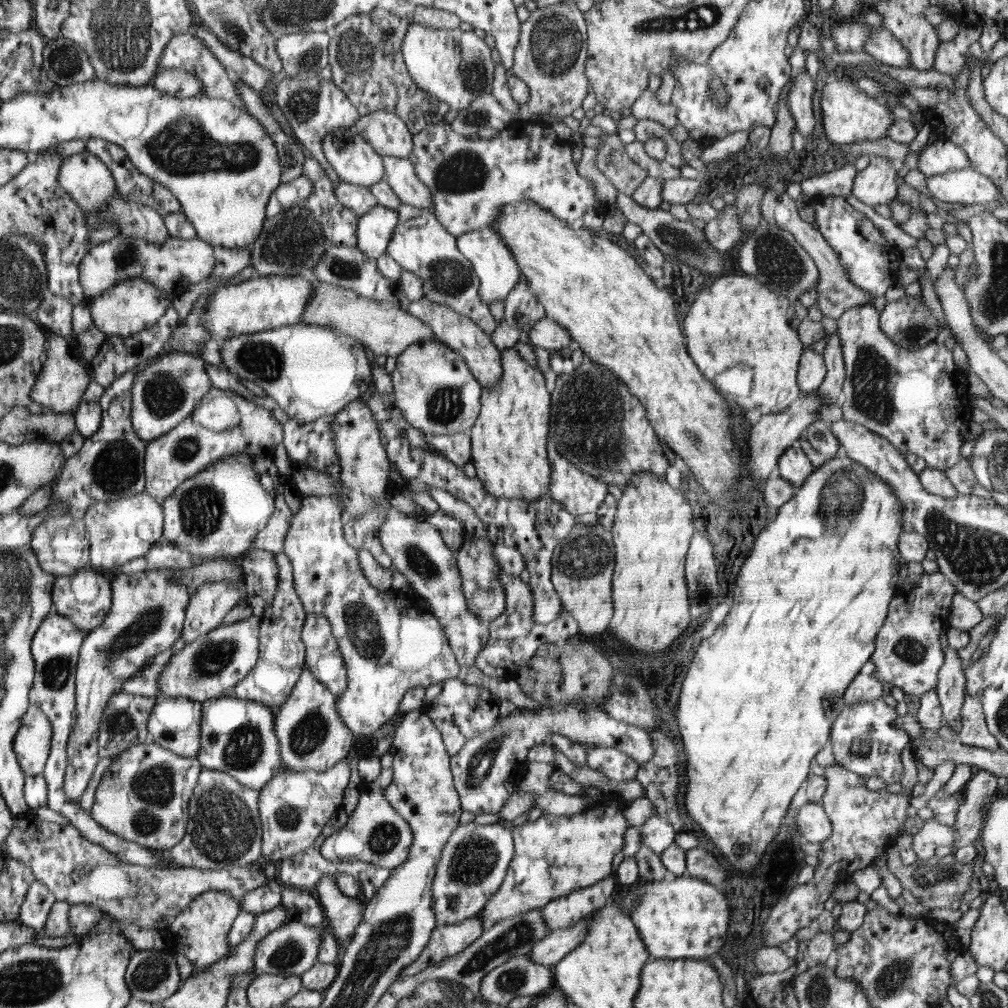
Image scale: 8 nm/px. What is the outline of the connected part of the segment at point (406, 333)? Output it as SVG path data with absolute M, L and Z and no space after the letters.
M312 279L311 287L314 287L314 292L310 292L310 302L301 322L332 327L338 332L353 336L362 342L371 356L379 357L383 354L396 358L416 342L428 342L435 336L430 323L408 311L397 309L397 303L364 298L352 290L315 279Z

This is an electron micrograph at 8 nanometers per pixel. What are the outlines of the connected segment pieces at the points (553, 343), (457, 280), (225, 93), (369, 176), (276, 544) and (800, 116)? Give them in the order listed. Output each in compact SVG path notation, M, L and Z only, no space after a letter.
M548 317L534 323L529 330L532 346L559 351L572 342L568 330Z
M401 203L397 212L398 223L388 243L387 253L403 270L414 272L422 281L423 296L426 299L468 316L486 334L491 335L496 328L496 322L488 310L488 305L482 302L481 280L473 269L473 263L457 246L456 236L449 234L434 214L424 208Z
M182 30L178 34L174 34L170 38L165 52L161 54L160 69L166 68L182 68L188 74L196 76L201 83L201 90L198 96L223 99L237 106L244 107L243 100L239 96L236 78L225 69L225 66L222 66L222 63L214 56L213 52L210 52L210 48L204 46L204 42L198 37L186 34Z
M354 127L336 128L324 136L322 149L339 180L370 189L385 178L382 155Z
M283 491L279 492L277 497L277 510L274 510L268 524L260 533L257 534L253 547L270 551L277 556L284 553L284 540L290 530L292 522L292 511L286 504Z
M802 71L787 92L788 110L790 110L796 127L804 138L812 136L816 122L814 112L812 112L814 88L815 78L808 71Z

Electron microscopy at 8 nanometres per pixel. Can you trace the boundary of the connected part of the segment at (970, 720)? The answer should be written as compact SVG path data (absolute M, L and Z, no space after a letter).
M964 694L964 705L961 709L960 719L962 719L962 726L958 743L988 750L1000 750L998 739L988 729L982 704L978 698Z

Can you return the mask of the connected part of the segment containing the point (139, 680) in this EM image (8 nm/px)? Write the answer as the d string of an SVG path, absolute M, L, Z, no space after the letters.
M171 649L162 651L158 656L154 657L153 660L150 660L145 668L134 673L134 676L130 677L130 680L122 685L122 692L147 697L159 696L160 684L158 684L158 681L160 681L160 673L164 665L168 664L171 656Z

